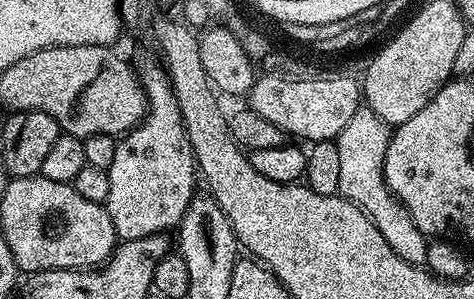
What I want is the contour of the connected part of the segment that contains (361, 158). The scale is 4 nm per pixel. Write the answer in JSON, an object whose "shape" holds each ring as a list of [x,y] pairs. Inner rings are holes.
{"shape":[[[362,106],[356,114],[352,114],[352,122],[344,126],[344,130],[336,138],[338,149],[340,150],[340,186],[338,192],[346,200],[351,200],[357,204],[359,210],[369,218],[384,234],[384,242],[392,246],[404,262],[422,266],[426,263],[426,250],[428,247],[428,237],[412,222],[406,207],[390,192],[390,187],[386,184],[382,163],[388,150],[391,129],[369,108]]]}

